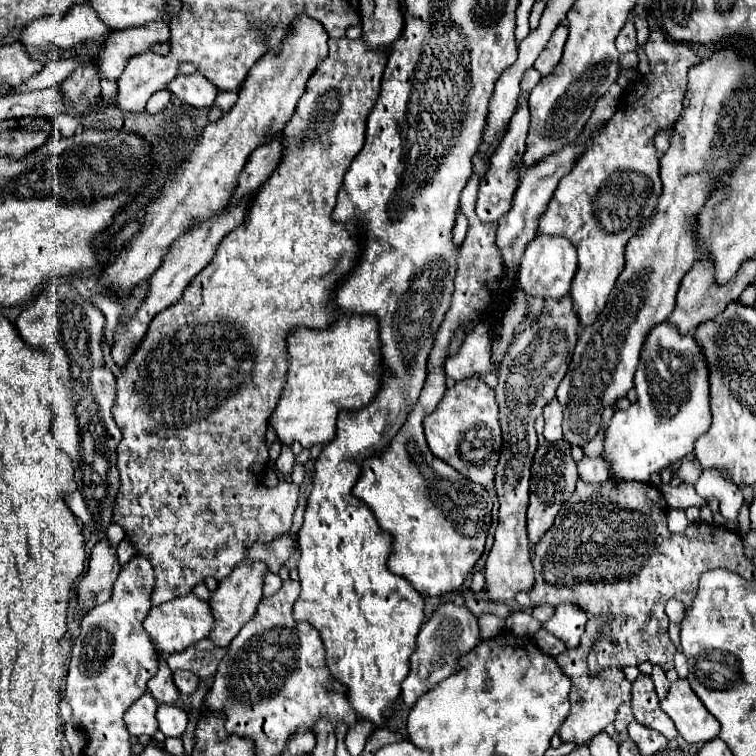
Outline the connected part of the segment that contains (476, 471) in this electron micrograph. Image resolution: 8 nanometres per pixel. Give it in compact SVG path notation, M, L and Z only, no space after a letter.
M462 379L452 389L446 389L438 407L424 419L424 433L430 451L470 481L482 483L486 487L494 479L494 467L498 463L498 449L502 445L502 437L494 389L490 389L482 379Z

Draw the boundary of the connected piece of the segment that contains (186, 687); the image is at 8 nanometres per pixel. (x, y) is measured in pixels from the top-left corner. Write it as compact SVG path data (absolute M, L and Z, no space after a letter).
M174 671L174 685L182 695L190 695L198 687L198 677L192 671Z

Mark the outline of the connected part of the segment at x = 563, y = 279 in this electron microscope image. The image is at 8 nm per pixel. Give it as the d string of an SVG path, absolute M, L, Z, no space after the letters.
M536 235L520 263L520 273L518 273L518 283L522 291L530 297L542 297L542 299L558 299L570 291L572 279L578 269L578 257L574 245L566 237L552 237L552 235Z

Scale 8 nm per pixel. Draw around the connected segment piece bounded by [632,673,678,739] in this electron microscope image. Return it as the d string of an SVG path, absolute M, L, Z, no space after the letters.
M640 673L632 683L632 711L640 725L662 733L666 739L678 737L678 731L674 729L672 719L658 705L654 683L648 675Z

